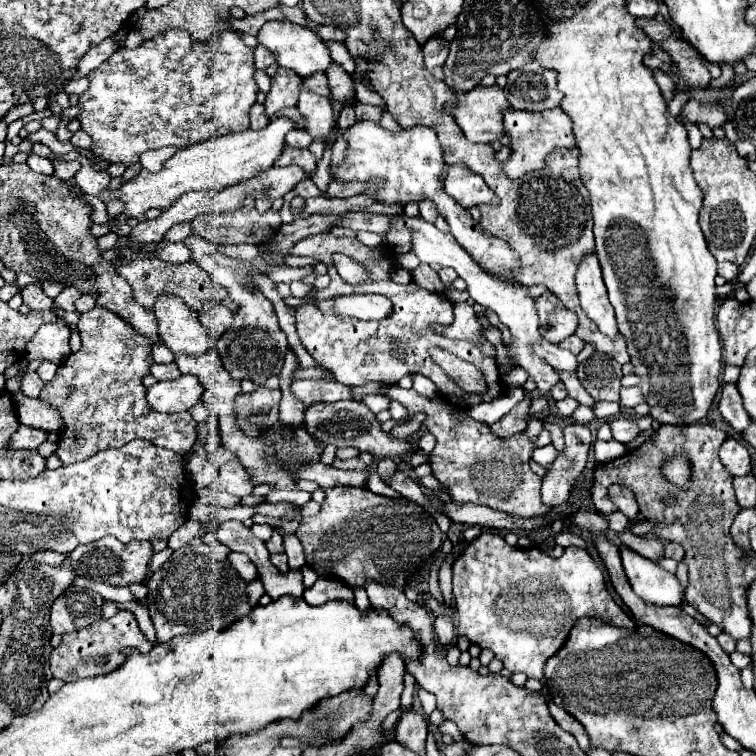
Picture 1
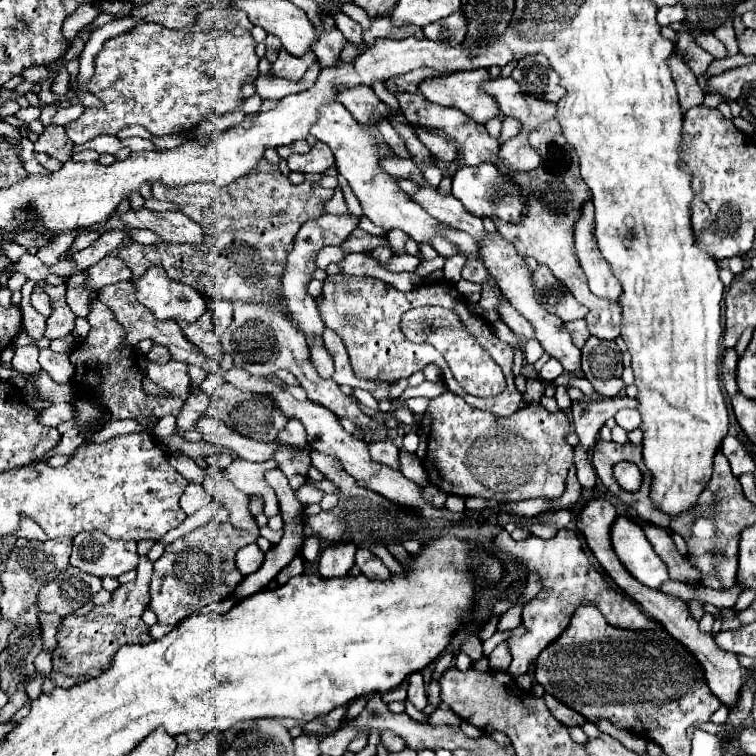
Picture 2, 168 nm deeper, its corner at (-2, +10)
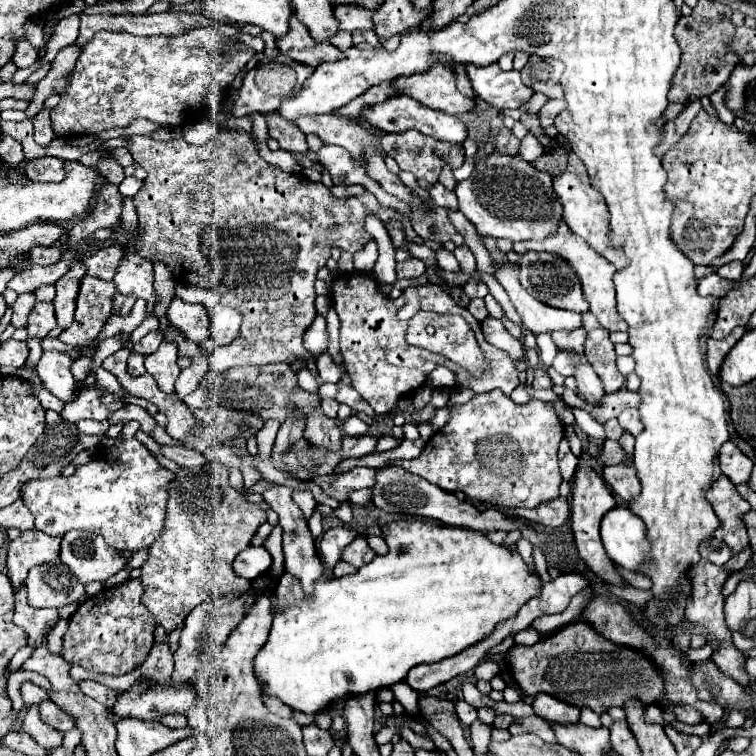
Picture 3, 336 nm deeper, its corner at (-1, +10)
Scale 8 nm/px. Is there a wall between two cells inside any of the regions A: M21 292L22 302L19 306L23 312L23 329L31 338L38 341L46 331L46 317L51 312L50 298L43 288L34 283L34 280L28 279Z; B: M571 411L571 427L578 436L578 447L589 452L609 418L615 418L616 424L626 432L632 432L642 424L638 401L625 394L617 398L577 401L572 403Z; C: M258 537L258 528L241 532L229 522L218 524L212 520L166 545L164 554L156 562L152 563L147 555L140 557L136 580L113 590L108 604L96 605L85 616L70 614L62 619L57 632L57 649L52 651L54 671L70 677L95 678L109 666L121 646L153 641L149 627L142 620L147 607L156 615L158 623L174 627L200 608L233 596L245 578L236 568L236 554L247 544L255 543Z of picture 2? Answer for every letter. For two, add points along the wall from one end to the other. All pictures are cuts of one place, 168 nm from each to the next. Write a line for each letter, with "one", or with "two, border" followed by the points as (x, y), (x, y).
A: two, border (36, 284), (31, 291), (29, 302), (45, 317)
B: two, border (638, 409), (623, 407), (613, 417)
C: two, border (153, 563), (149, 581), (149, 606)

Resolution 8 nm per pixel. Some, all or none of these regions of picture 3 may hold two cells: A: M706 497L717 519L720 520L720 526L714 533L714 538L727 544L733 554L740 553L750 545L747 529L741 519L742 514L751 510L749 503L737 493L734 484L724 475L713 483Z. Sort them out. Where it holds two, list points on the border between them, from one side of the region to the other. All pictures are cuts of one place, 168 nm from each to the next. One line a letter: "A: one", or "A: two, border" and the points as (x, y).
A: one

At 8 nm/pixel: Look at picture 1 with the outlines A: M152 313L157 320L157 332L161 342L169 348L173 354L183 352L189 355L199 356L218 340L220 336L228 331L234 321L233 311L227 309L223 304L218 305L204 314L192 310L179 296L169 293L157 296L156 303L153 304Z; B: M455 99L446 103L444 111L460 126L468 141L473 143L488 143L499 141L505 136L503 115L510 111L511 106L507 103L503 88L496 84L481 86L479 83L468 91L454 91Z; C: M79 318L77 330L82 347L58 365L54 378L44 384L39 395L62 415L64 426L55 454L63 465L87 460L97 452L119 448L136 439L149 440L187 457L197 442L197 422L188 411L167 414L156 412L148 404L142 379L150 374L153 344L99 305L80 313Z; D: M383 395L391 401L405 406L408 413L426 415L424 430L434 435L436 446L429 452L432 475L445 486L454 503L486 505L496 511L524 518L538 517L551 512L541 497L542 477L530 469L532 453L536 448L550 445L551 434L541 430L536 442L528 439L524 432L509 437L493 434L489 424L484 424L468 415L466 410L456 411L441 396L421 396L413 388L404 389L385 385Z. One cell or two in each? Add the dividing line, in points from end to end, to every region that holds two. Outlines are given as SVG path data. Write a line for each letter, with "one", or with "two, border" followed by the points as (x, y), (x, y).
A: two, border (199, 313), (199, 322), (213, 342)
B: one
C: one
D: one

